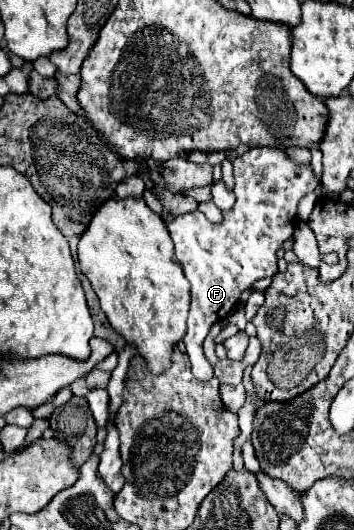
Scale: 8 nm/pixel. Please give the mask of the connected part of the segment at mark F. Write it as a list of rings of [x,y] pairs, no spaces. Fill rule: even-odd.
[[[251,148],[249,152],[233,160],[235,174],[235,206],[229,212],[223,212],[223,224],[211,224],[199,210],[177,216],[167,224],[167,230],[175,242],[175,256],[183,266],[185,278],[191,284],[191,312],[187,317],[187,332],[183,338],[186,352],[193,366],[193,376],[199,380],[213,378],[213,368],[203,354],[203,340],[207,338],[211,326],[225,318],[239,302],[243,290],[251,288],[257,280],[277,274],[277,250],[285,240],[293,236],[297,222],[297,204],[299,200],[319,186],[319,180],[313,176],[311,166],[297,166],[287,158],[285,150],[279,148]]]

